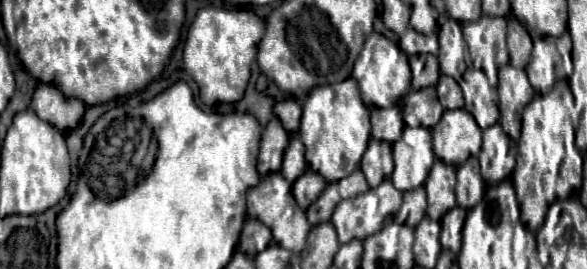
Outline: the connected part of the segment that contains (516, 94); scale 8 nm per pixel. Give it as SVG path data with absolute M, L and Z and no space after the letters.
M504 65L498 71L498 97L500 97L500 125L516 141L520 137L522 105L534 97L534 89L528 83L526 71L512 65Z

